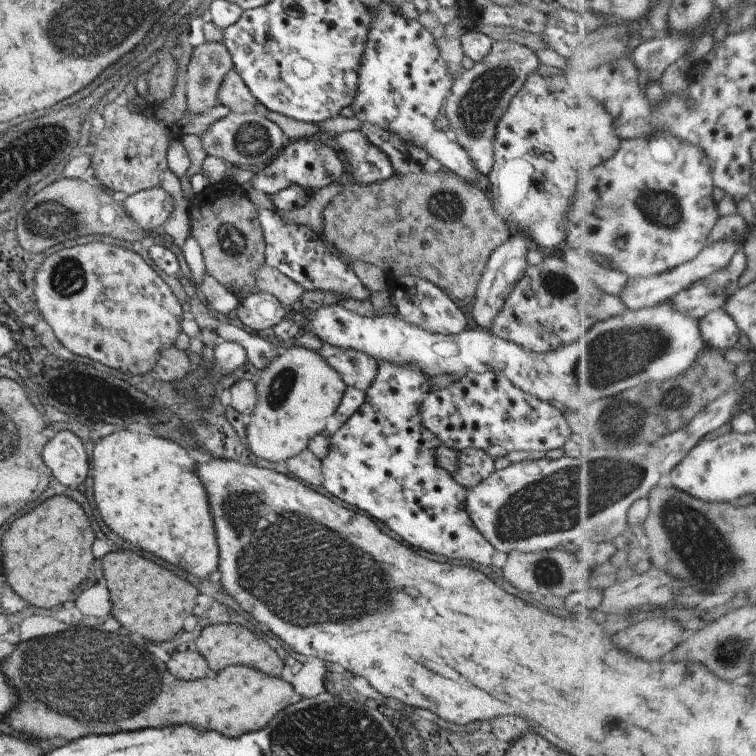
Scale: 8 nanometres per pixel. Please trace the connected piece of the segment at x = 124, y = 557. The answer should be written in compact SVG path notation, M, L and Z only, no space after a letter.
M134 550L106 554L102 558L102 570L112 596L112 616L130 632L140 632L146 640L150 640L150 646L172 640L182 628L186 616L190 616L190 610L196 606L199 595L196 586L190 586L188 580L152 560L146 560Z

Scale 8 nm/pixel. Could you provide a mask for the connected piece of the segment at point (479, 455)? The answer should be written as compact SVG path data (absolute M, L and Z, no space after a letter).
M464 449L460 452L458 474L453 477L463 487L476 486L495 471L494 461L485 450Z

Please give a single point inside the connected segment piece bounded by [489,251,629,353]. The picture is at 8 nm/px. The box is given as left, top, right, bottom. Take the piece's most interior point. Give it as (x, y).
(553, 303)

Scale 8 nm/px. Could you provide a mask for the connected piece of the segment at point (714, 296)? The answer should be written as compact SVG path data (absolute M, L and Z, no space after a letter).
M740 251L728 268L695 282L689 289L670 300L678 311L701 319L712 311L722 309L726 301L740 290L740 280L748 270L749 256Z

